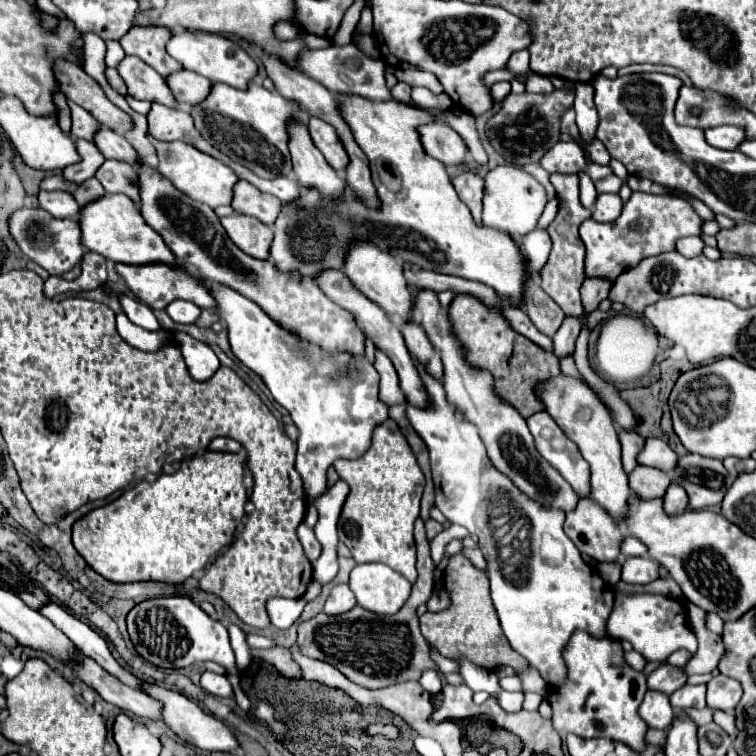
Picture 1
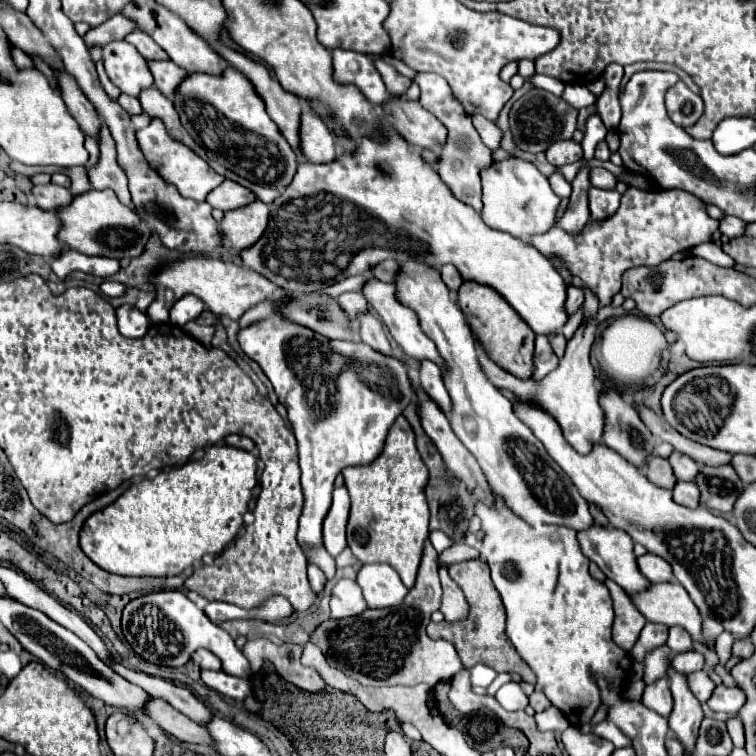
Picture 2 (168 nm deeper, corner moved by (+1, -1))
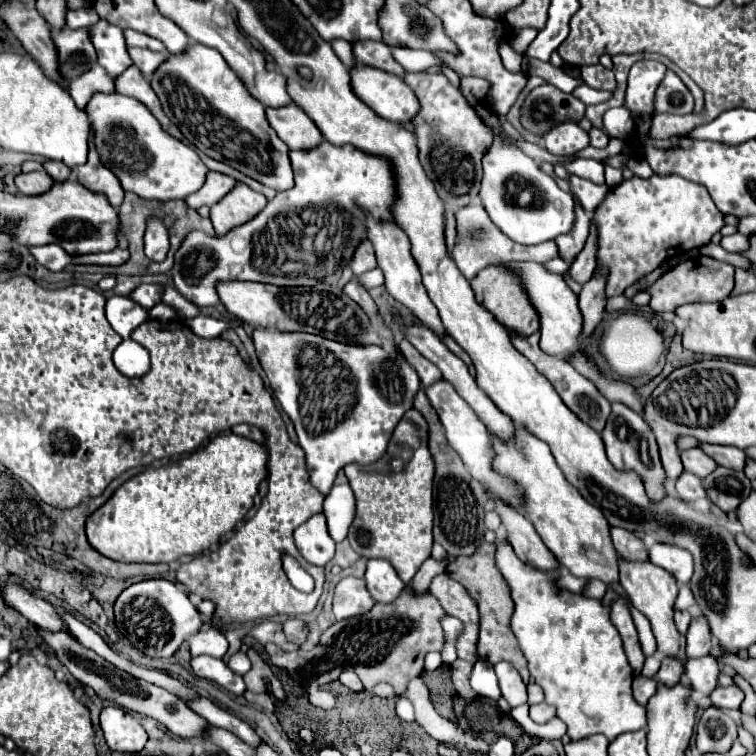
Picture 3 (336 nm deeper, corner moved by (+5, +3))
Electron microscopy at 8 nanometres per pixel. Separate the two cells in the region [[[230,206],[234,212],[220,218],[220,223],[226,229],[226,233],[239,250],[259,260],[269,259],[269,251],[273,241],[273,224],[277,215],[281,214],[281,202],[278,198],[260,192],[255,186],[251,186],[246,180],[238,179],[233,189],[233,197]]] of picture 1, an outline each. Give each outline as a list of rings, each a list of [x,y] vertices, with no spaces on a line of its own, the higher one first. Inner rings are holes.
[[[238,179],[233,189],[233,197],[230,206],[234,208],[233,213],[244,214],[266,225],[273,226],[277,215],[281,214],[281,202],[278,198],[260,192],[255,186],[251,186],[246,180]]]
[[[232,213],[219,219],[239,250],[259,260],[269,259],[273,227],[244,214]]]

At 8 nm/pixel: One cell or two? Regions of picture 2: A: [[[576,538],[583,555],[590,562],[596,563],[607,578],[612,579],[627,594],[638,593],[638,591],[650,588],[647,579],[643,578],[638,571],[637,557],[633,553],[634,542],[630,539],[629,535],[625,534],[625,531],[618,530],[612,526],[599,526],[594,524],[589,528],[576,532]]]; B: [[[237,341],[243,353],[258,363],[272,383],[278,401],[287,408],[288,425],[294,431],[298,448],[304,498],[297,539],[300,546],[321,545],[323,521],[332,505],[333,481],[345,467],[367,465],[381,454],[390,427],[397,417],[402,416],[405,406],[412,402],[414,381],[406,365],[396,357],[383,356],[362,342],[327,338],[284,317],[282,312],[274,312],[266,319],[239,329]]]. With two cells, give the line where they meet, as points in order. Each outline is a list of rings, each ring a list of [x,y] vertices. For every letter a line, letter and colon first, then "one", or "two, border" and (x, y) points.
A: one
B: one

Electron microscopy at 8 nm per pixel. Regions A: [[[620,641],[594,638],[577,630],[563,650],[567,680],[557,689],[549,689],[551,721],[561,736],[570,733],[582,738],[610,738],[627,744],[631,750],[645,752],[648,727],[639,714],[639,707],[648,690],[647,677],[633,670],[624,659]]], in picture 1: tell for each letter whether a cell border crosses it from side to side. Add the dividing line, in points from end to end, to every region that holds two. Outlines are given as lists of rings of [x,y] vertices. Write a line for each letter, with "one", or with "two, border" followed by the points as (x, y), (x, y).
A: one

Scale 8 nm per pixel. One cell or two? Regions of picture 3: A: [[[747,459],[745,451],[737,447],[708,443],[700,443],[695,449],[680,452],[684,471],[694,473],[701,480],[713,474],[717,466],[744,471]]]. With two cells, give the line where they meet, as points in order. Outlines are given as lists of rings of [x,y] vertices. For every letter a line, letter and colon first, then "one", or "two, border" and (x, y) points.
A: two, border (698, 447), (709, 455), (718, 465)

